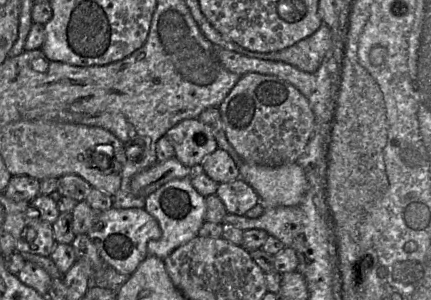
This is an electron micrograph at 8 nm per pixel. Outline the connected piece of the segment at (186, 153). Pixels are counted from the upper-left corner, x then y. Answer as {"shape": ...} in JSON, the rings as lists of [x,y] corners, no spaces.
{"shape":[[[198,119],[180,121],[164,137],[174,148],[174,158],[190,168],[200,168],[203,160],[218,148],[211,131]]]}

